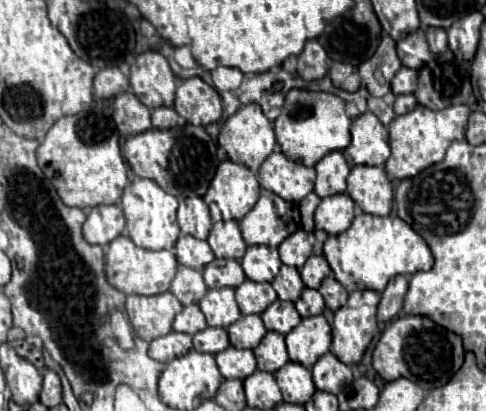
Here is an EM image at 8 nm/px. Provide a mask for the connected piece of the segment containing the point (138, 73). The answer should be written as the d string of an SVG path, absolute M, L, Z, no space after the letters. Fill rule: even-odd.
M145 51L137 55L131 65L129 83L137 99L149 109L173 107L175 75L167 59L159 51Z

